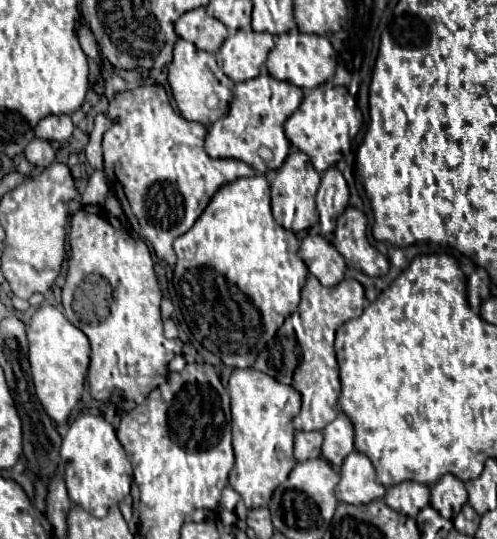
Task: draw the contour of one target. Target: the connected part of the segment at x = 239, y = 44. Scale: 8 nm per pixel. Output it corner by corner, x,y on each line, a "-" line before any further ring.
236,31
230,35
216,53
220,69
234,81
254,79
266,61
274,37
270,33
256,31

